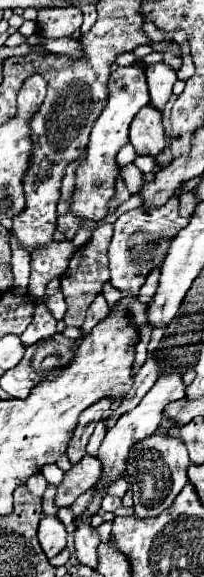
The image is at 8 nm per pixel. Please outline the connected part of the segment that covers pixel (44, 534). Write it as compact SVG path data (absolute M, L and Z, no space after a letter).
M45 515L39 523L39 543L45 555L51 559L57 553L61 553L65 549L65 541L67 541L65 525L57 517Z

